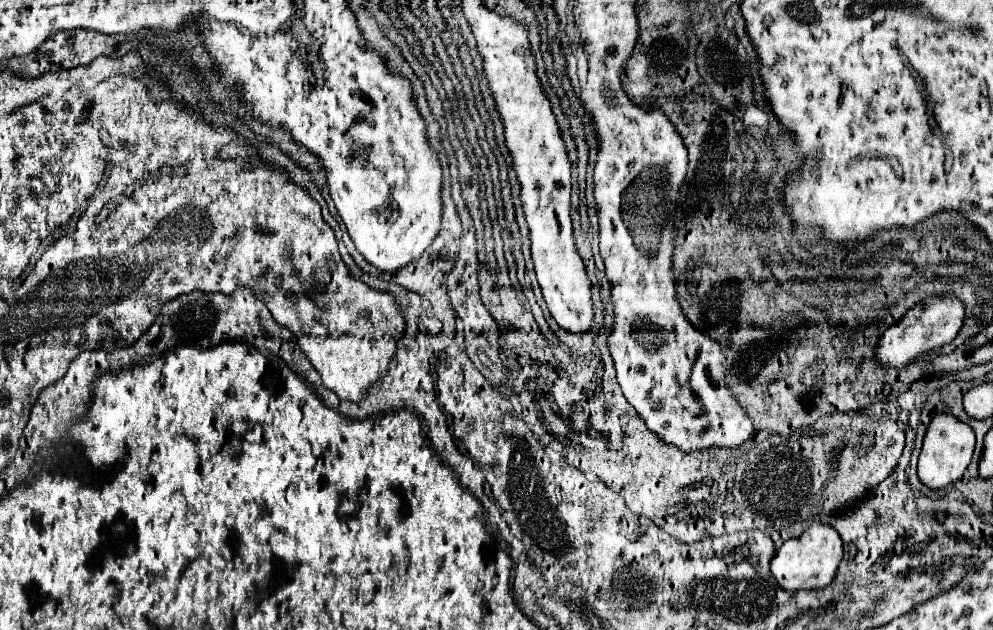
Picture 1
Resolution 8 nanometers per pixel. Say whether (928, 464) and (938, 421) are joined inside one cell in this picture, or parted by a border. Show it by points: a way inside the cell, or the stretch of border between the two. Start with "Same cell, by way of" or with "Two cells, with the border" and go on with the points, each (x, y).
Same cell, by way of (934, 443)

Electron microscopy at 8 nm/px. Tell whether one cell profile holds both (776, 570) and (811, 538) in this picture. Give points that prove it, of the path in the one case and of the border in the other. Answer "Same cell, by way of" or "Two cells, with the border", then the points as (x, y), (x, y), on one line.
Same cell, by way of (803, 557)

